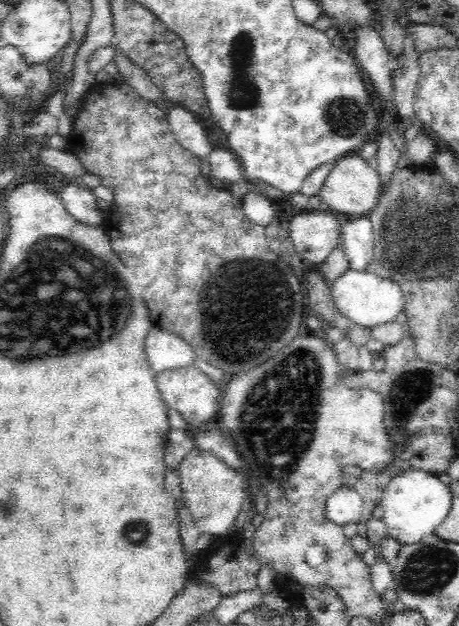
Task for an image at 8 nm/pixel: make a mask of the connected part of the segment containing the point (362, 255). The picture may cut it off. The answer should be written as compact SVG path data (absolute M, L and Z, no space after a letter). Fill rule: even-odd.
M369 217L348 219L341 230L341 247L351 270L367 271L374 253L374 231Z

